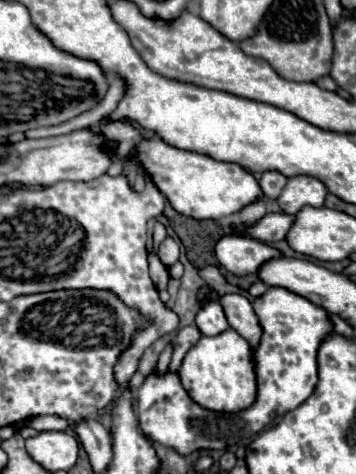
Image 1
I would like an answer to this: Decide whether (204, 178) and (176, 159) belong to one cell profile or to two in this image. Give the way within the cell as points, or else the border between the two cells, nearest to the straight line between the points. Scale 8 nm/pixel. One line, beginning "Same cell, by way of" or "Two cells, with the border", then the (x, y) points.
Same cell, by way of (192, 169)

